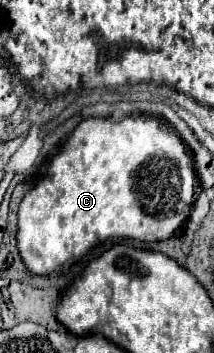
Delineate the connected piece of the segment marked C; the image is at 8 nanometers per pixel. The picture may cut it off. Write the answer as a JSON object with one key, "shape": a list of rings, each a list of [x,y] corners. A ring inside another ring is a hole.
{"shape":[[[132,116],[118,122],[112,122],[110,118],[86,118],[50,160],[46,178],[20,202],[16,240],[22,262],[32,274],[54,274],[68,268],[92,246],[108,238],[132,238],[144,242],[170,238],[190,214],[194,182],[192,154],[170,124],[164,126],[158,118]]]}

